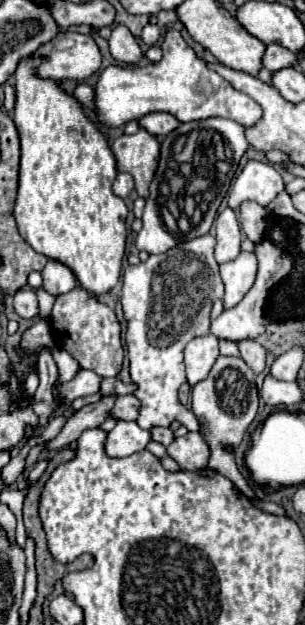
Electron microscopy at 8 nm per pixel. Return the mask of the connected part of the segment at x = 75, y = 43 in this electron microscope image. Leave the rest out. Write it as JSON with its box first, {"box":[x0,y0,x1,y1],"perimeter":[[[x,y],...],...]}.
{"box":[34,32,102,80],"perimeter":[[[60,32],[52,42],[40,46],[34,56],[48,56],[38,68],[38,76],[54,80],[86,80],[102,66],[100,50],[92,36]]]}

